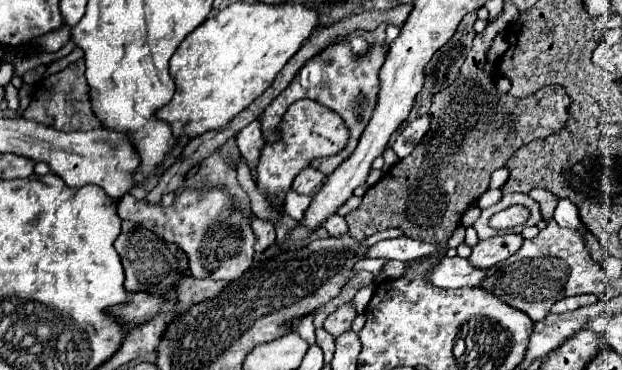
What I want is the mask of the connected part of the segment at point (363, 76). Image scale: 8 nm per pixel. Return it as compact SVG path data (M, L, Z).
M338 42L330 48L326 48L324 52L320 52L318 56L314 56L312 60L308 60L304 64L304 68L294 76L294 80L290 82L290 88L286 88L286 92L282 92L282 96L278 96L264 112L262 116L258 116L258 122L262 126L262 138L266 142L270 140L278 140L278 124L282 122L282 114L288 110L288 106L300 98L312 98L324 106L328 106L330 110L334 110L336 114L342 116L342 120L346 122L346 126L350 128L350 142L346 146L344 152L340 152L338 156L326 160L326 162L312 162L310 166L318 168L322 174L330 176L338 164L342 164L358 146L358 140L366 128L366 124L372 118L374 106L378 102L378 92L380 92L380 78L378 72L382 68L386 60L386 50L384 44L374 44L368 48L366 56L356 56L352 54L352 48L348 42Z

